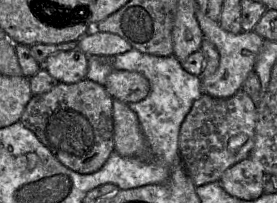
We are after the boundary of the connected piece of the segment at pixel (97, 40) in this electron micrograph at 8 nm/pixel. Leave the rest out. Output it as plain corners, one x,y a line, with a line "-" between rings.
110,32
84,35
78,40
78,49
87,56
100,55
114,57
132,50
125,39

